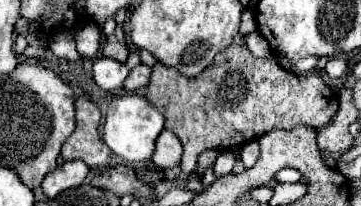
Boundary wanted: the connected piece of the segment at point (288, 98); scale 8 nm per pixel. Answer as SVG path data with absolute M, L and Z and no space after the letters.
M234 42L218 52L214 64L194 78L158 62L152 68L146 100L166 108L166 128L172 130L184 146L180 168L186 176L194 172L196 158L204 150L236 148L274 128L292 130L300 124L322 128L332 120L338 108L336 94L316 72L296 76L284 70L276 58L252 56L242 42Z

